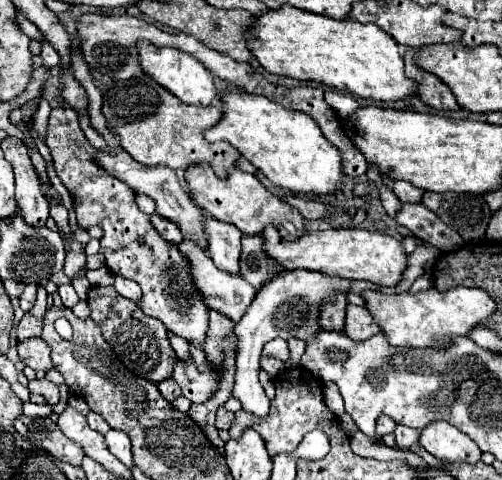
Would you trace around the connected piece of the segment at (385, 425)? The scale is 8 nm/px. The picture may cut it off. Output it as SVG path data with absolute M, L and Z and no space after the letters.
M380 415L380 417L378 417L378 421L376 421L376 431L378 431L380 437L384 437L386 433L392 433L394 429L396 429L394 419L390 419L388 415Z

